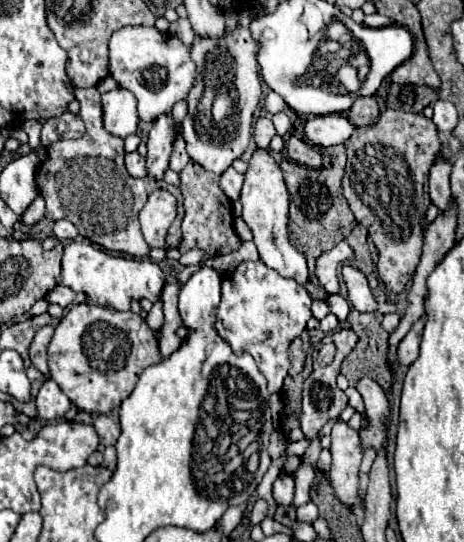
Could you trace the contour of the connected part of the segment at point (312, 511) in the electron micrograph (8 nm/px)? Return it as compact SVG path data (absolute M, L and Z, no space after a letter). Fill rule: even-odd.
M307 503L307 505L301 505L297 507L297 519L303 521L303 523L315 523L319 519L319 511L315 507L315 503Z

